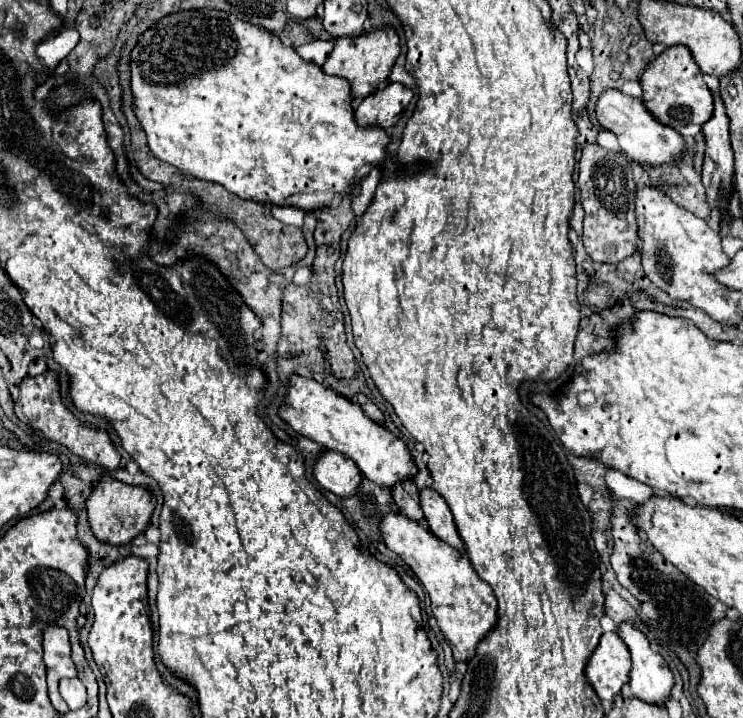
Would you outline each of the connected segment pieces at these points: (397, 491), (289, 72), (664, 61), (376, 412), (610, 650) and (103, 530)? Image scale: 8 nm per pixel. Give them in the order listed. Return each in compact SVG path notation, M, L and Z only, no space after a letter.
M402 482L392 488L394 502L398 504L400 512L410 520L424 520L424 512L420 506L420 492L414 482Z
M204 8L204 10L176 12L162 18L150 30L146 30L136 48L132 50L132 94L134 94L136 118L140 120L148 136L148 146L158 160L164 160L174 168L178 168L180 172L190 174L194 178L222 184L228 192L244 200L254 200L258 204L272 204L272 206L294 206L312 212L330 206L336 194L348 196L356 188L356 184L360 184L372 172L372 168L380 168L382 172L386 168L388 160L386 146L390 144L390 136L384 132L384 128L378 126L358 126L354 118L354 108L352 108L354 98L348 80L322 72L318 64L306 62L292 46L284 46L280 38L272 36L260 26L252 26L250 22L244 22L220 10Z
M684 46L666 48L654 62L648 64L640 78L640 86L644 90L644 104L662 120L662 124L680 128L684 124L704 124L710 120L714 112L714 98L704 82L704 74L694 62L694 56Z
M358 394L358 404L362 406L362 410L366 412L366 416L368 416L370 420L374 420L374 422L378 422L378 424L384 424L384 416L382 416L380 408L378 408L372 400L368 400L364 394Z
M604 632L594 656L586 666L586 676L600 700L612 700L630 680L630 650L616 632Z
M104 476L94 486L94 492L86 502L88 522L94 536L100 542L106 542L110 546L124 546L130 540L134 540L138 534L142 534L150 524L150 516L154 508L156 508L156 496L150 490L146 490L144 486L130 486L130 484L118 482L110 476Z

